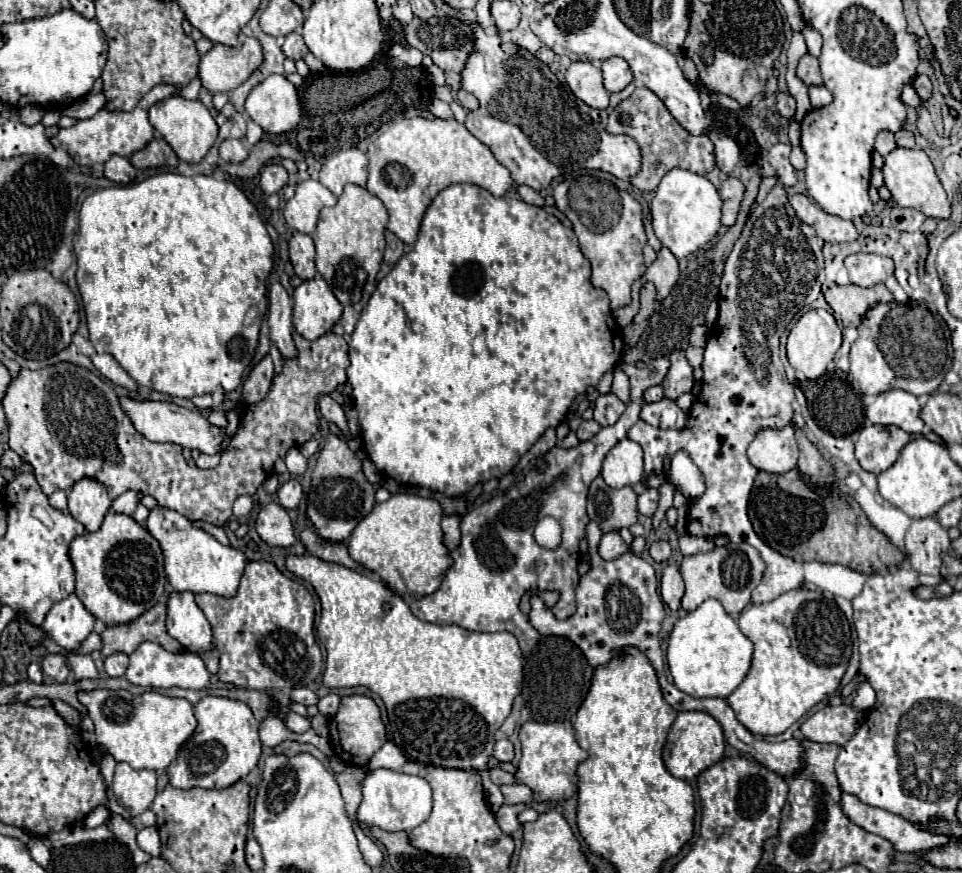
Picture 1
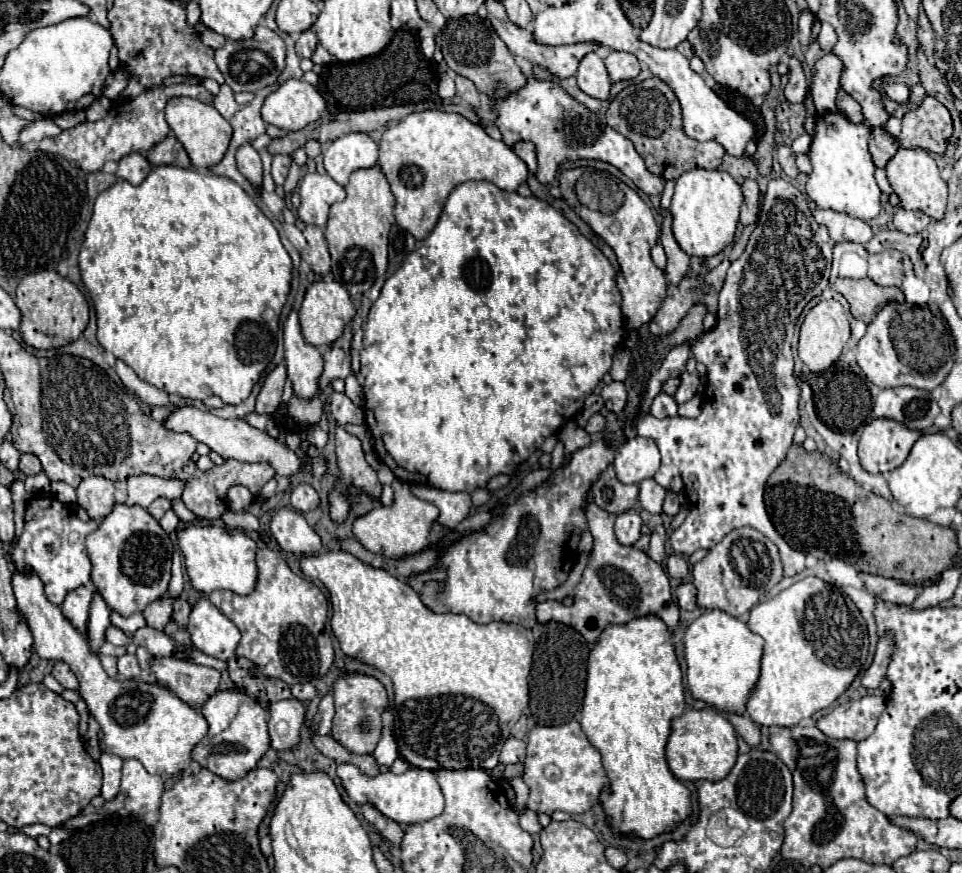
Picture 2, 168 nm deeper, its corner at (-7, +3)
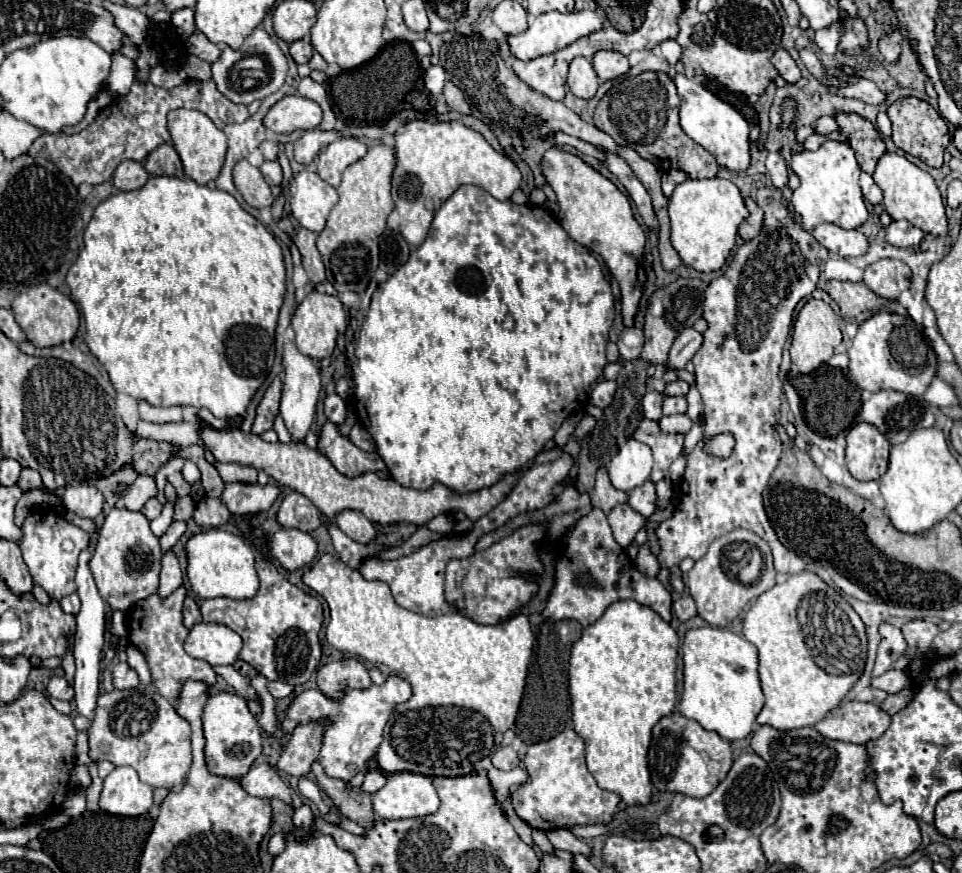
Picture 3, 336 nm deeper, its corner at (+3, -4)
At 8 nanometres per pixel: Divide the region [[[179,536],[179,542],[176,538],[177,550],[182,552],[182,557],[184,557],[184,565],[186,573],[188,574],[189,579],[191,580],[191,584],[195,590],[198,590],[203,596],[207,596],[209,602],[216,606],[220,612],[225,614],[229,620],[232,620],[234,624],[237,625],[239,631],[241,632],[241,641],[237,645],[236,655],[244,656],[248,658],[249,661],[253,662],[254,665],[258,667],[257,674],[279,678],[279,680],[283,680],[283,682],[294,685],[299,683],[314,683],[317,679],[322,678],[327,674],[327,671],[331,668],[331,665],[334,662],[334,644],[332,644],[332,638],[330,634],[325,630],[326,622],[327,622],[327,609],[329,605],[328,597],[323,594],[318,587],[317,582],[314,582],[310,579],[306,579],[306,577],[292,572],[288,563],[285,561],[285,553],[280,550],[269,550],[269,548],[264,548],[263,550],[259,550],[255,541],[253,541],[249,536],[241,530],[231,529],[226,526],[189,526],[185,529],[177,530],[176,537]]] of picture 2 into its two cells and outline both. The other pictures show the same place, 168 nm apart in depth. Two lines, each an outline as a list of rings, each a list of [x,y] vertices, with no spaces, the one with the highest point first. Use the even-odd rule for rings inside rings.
[[[189,526],[177,530],[177,550],[182,552],[184,565],[191,584],[203,596],[218,589],[225,589],[237,595],[251,594],[257,583],[257,544],[241,530],[226,526]]]
[[[258,549],[257,583],[251,594],[237,595],[218,589],[207,597],[239,628],[242,638],[236,655],[253,662],[258,667],[257,674],[279,678],[289,685],[314,683],[327,674],[334,662],[334,644],[325,630],[329,599],[317,582],[294,574],[284,554],[280,550]]]

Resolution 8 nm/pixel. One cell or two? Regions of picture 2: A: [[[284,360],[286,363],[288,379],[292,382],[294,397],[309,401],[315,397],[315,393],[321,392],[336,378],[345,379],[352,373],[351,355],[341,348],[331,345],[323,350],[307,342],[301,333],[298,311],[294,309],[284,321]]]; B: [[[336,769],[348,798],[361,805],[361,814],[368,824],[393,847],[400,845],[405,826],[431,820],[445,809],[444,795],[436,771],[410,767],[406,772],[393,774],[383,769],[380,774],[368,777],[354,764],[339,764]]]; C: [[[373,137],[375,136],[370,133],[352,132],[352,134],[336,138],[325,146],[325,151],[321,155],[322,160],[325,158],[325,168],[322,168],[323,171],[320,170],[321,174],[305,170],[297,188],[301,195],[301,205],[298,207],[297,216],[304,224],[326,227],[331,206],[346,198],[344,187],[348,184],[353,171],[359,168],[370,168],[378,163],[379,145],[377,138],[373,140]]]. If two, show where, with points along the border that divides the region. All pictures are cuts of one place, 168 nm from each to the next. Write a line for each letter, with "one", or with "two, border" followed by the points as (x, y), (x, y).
A: two, border (323, 350), (321, 353), (323, 371), (318, 382), (319, 391)
B: two, border (361, 805), (368, 801), (380, 813), (397, 821), (403, 827)
C: two, border (322, 171), (328, 173), (344, 186)

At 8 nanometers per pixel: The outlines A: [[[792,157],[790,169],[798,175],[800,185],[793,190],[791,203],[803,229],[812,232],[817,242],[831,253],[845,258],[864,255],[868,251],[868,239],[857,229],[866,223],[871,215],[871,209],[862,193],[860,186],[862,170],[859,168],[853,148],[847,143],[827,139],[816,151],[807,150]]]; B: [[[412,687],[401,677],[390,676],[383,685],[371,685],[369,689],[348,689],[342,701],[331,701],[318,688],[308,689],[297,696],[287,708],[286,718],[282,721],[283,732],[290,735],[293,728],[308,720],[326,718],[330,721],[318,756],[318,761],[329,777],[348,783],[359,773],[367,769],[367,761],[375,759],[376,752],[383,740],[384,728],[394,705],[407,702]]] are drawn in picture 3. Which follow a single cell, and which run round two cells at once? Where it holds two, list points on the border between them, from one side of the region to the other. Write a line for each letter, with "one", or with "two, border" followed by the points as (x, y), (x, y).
A: two, border (856, 230), (843, 228), (832, 222), (820, 222), (812, 231)
B: one

